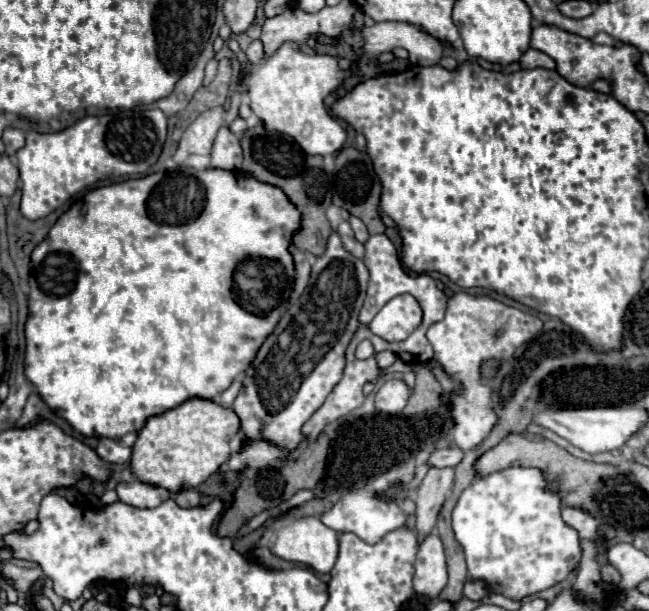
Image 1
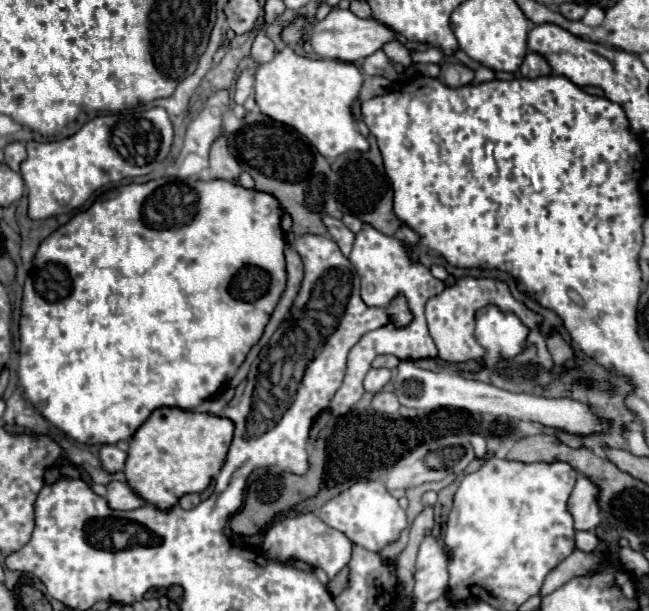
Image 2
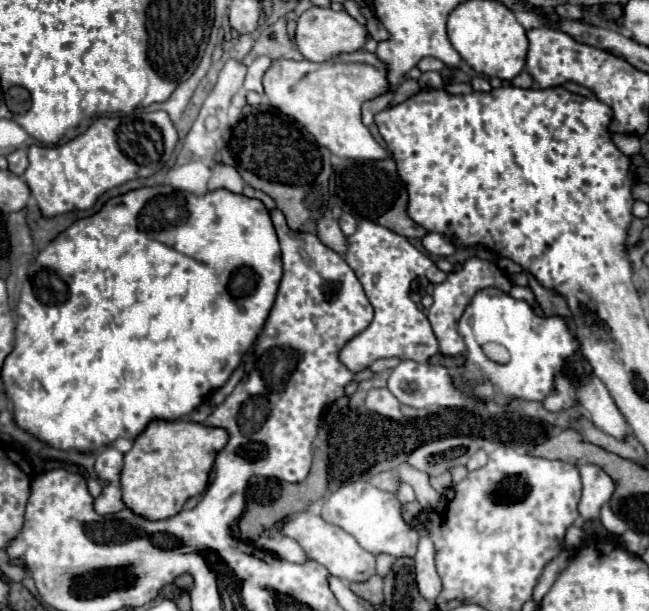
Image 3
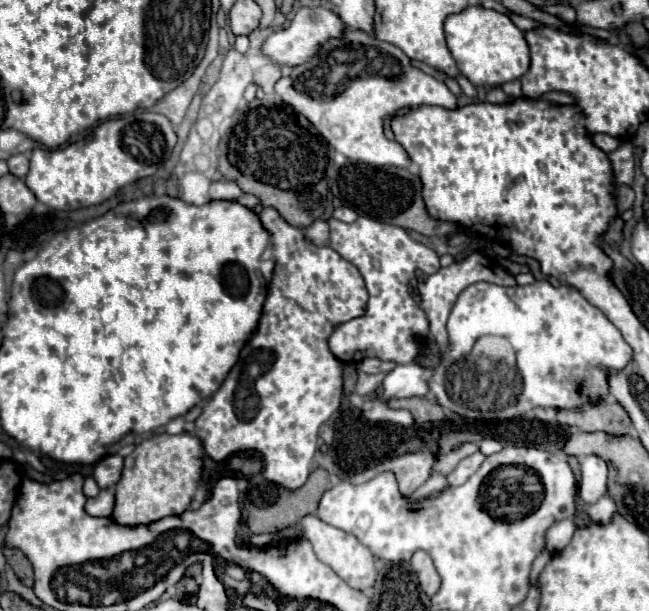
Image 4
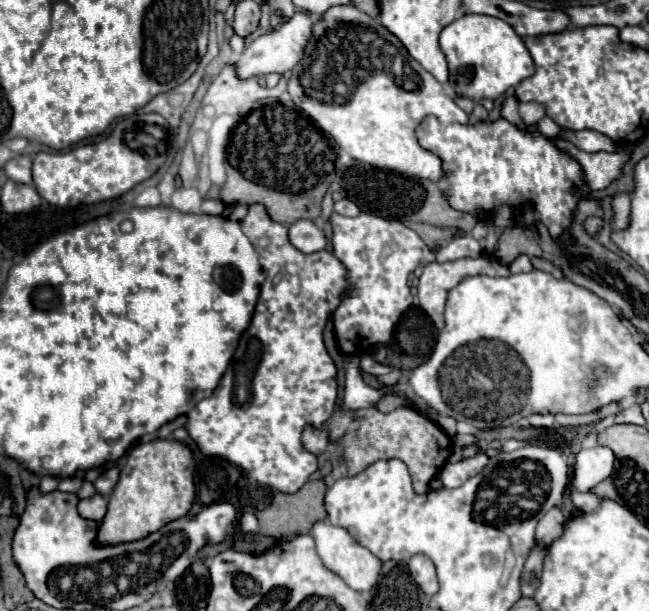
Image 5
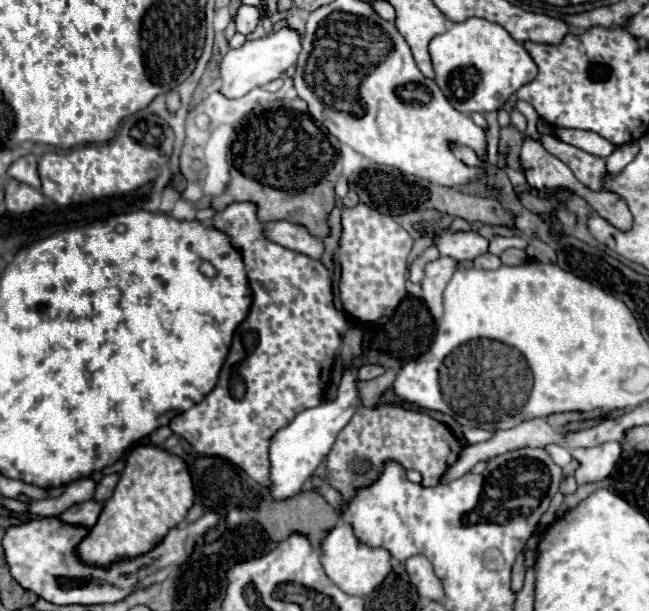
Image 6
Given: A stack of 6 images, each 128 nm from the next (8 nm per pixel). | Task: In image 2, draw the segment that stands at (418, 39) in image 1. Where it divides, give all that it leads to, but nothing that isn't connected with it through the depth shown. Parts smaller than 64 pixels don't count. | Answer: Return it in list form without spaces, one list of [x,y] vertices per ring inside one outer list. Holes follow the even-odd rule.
[[[334,8],[324,20],[314,24],[310,30],[310,42],[318,56],[336,58],[344,62],[356,62],[368,58],[376,50],[382,50],[382,46],[392,40],[396,40],[396,32],[390,26],[380,24],[376,20],[360,20],[350,10],[340,10],[340,8]]]

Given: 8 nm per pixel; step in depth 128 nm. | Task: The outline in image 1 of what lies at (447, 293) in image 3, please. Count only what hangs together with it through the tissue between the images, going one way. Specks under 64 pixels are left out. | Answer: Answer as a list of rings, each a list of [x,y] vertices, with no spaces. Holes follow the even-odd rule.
[[[464,292],[454,294],[448,300],[448,310],[442,322],[434,324],[428,330],[428,340],[434,348],[434,360],[442,370],[456,382],[456,388],[450,392],[448,414],[452,420],[454,442],[462,450],[478,446],[490,430],[500,422],[490,402],[490,388],[482,382],[480,366],[488,358],[500,358],[500,354],[514,354],[524,342],[536,336],[542,328],[542,320],[534,314],[526,314],[518,308],[510,308],[492,298],[476,298]]]

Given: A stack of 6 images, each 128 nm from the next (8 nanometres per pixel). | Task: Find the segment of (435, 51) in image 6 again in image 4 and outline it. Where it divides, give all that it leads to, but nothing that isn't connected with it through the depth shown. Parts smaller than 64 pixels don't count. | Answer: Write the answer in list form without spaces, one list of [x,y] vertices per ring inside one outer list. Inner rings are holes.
[[[468,6],[458,14],[450,14],[444,22],[448,48],[464,74],[478,86],[500,86],[520,78],[530,66],[530,52],[524,32],[506,16],[484,6]]]

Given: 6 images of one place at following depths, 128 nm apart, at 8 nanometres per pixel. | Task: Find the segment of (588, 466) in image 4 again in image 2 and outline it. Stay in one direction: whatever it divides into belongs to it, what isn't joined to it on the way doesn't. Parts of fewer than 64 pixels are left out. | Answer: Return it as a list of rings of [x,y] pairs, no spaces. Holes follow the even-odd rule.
[[[578,476],[578,482],[568,500],[568,512],[574,518],[576,530],[594,530],[600,524],[596,492],[598,488],[586,476]]]

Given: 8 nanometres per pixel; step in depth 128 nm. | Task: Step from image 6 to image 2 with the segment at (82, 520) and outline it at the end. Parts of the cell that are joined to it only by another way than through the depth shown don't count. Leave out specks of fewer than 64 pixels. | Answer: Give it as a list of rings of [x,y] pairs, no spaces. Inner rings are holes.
[[[112,480],[108,484],[108,496],[106,496],[110,508],[114,510],[136,510],[136,508],[142,508],[146,506],[148,502],[144,498],[140,498],[128,482],[118,482],[118,480]]]

